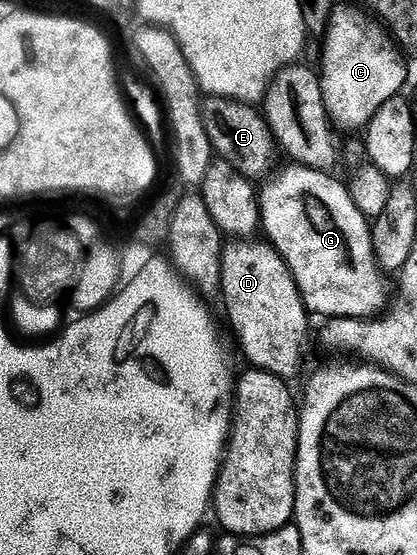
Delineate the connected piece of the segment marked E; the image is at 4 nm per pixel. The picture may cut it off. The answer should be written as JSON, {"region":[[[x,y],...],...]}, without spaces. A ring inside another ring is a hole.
{"region":[[[208,96],[201,106],[201,120],[213,153],[228,160],[249,180],[256,182],[259,176],[267,177],[273,171],[272,159],[278,156],[278,145],[259,107],[245,104],[242,100],[227,100],[224,96]]]}

